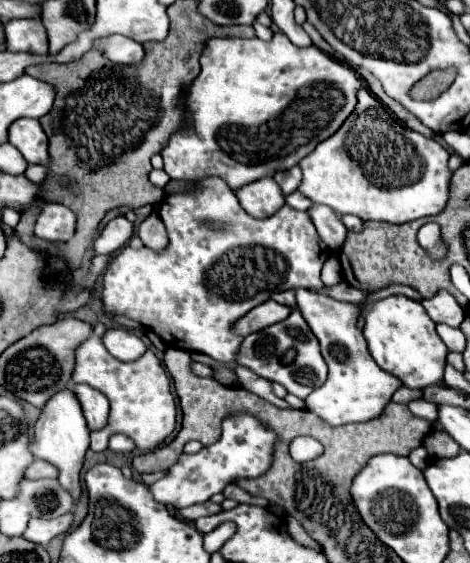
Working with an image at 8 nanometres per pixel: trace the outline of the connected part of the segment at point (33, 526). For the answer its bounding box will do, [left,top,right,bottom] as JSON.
[23,514,73,546]

